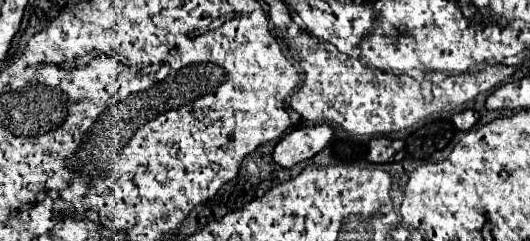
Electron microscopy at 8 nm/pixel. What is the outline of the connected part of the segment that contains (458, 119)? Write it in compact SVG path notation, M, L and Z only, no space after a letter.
M471 109L453 115L454 126L460 131L468 131L476 125L479 120L479 114Z

